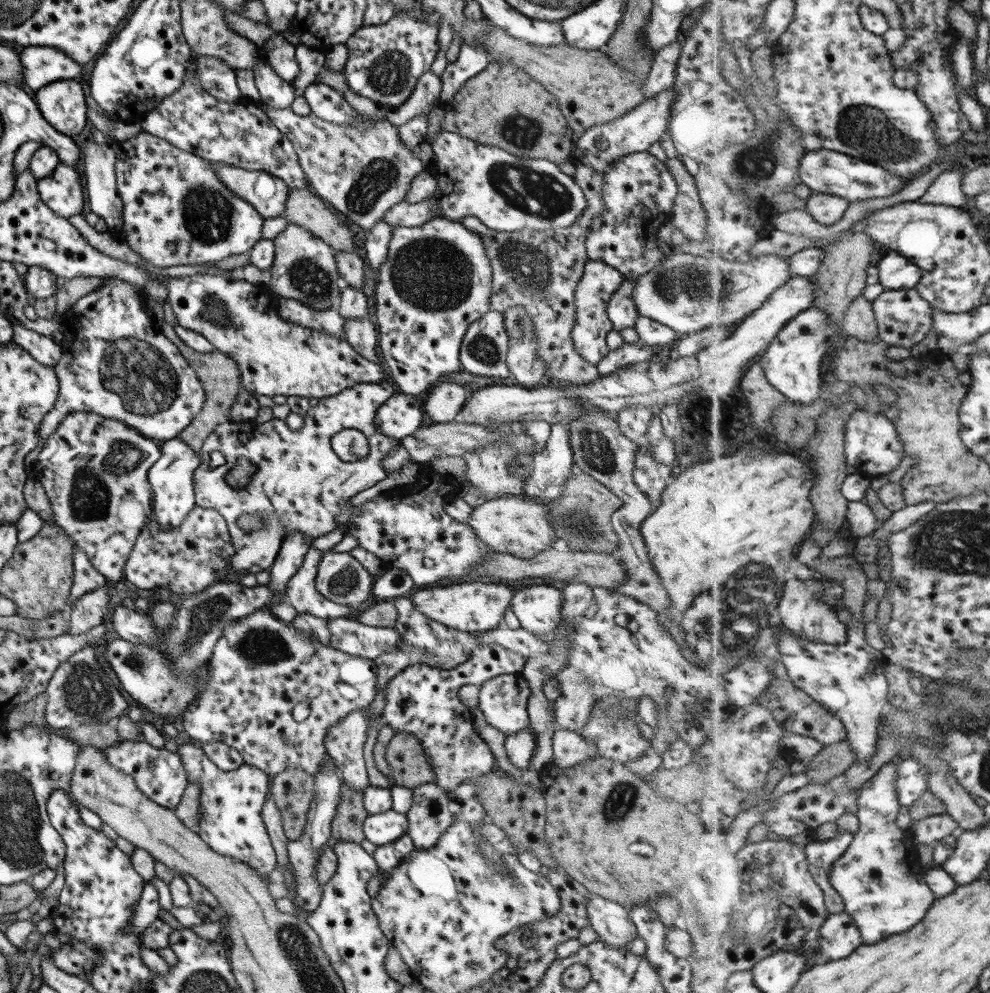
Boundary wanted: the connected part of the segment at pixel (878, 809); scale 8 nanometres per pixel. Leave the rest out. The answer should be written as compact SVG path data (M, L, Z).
M899 756L885 765L877 776L859 789L856 814L860 820L859 834L854 836L849 850L832 864L830 872L833 888L841 893L846 912L853 917L867 944L881 942L891 934L910 931L926 919L927 912L938 899L927 882L919 882L919 874L924 870L919 868L915 872L911 866L911 856L913 860L917 856L917 845L911 840L911 832L903 832L895 824L901 810L897 789L901 759Z

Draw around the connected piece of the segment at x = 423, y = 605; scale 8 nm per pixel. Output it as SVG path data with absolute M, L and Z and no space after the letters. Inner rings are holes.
M464 582L452 585L432 585L418 589L410 596L414 609L429 620L443 624L447 628L463 632L485 632L502 627L503 611L509 607L513 591L497 582Z

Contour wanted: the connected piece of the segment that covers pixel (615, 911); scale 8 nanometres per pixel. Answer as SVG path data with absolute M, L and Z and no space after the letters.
M597 895L590 896L585 905L588 925L612 948L627 947L636 937L636 928L622 906Z

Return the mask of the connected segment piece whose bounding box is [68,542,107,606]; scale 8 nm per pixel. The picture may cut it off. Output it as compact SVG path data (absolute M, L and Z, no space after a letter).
M72 542L72 585L68 594L68 602L75 602L86 592L91 592L106 584L104 576L91 567L87 557Z

